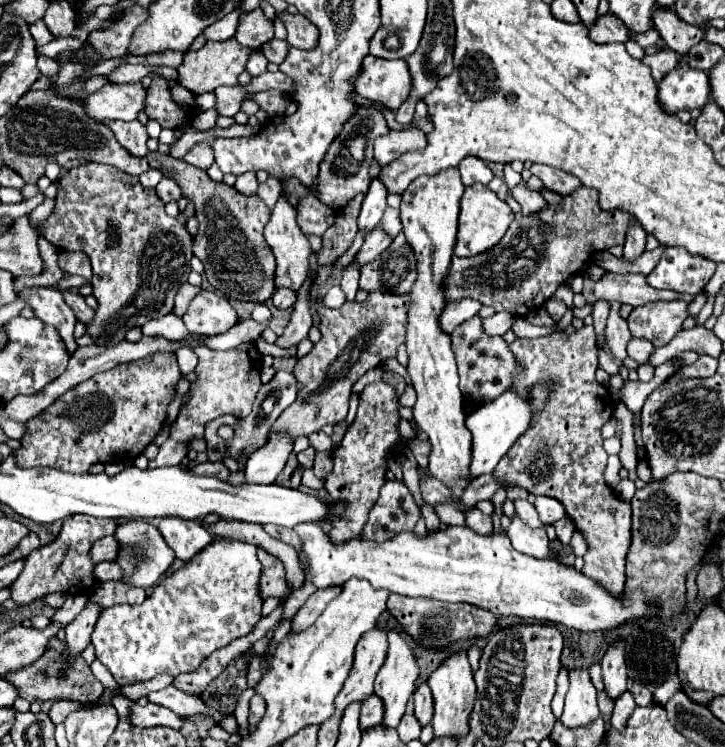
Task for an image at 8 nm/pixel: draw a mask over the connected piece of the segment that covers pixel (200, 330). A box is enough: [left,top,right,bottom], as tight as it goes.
[181,290,239,336]

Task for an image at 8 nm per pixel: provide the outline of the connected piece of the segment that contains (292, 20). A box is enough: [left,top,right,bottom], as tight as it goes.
[277,12,319,50]

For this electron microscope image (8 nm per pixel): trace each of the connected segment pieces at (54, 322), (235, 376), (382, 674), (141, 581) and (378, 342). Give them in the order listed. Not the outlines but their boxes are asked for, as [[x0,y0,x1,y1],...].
[[19,288,77,356],[149,344,261,468],[375,632,419,728],[115,520,175,588],[271,292,409,438]]

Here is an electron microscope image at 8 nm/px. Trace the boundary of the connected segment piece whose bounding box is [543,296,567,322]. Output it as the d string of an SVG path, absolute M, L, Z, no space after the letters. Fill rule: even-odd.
M551 296L551 298L543 304L543 308L551 314L551 318L553 318L555 322L559 322L559 320L563 318L565 310L567 310L567 306L563 304L563 300L559 300L559 298L555 298L555 296Z

